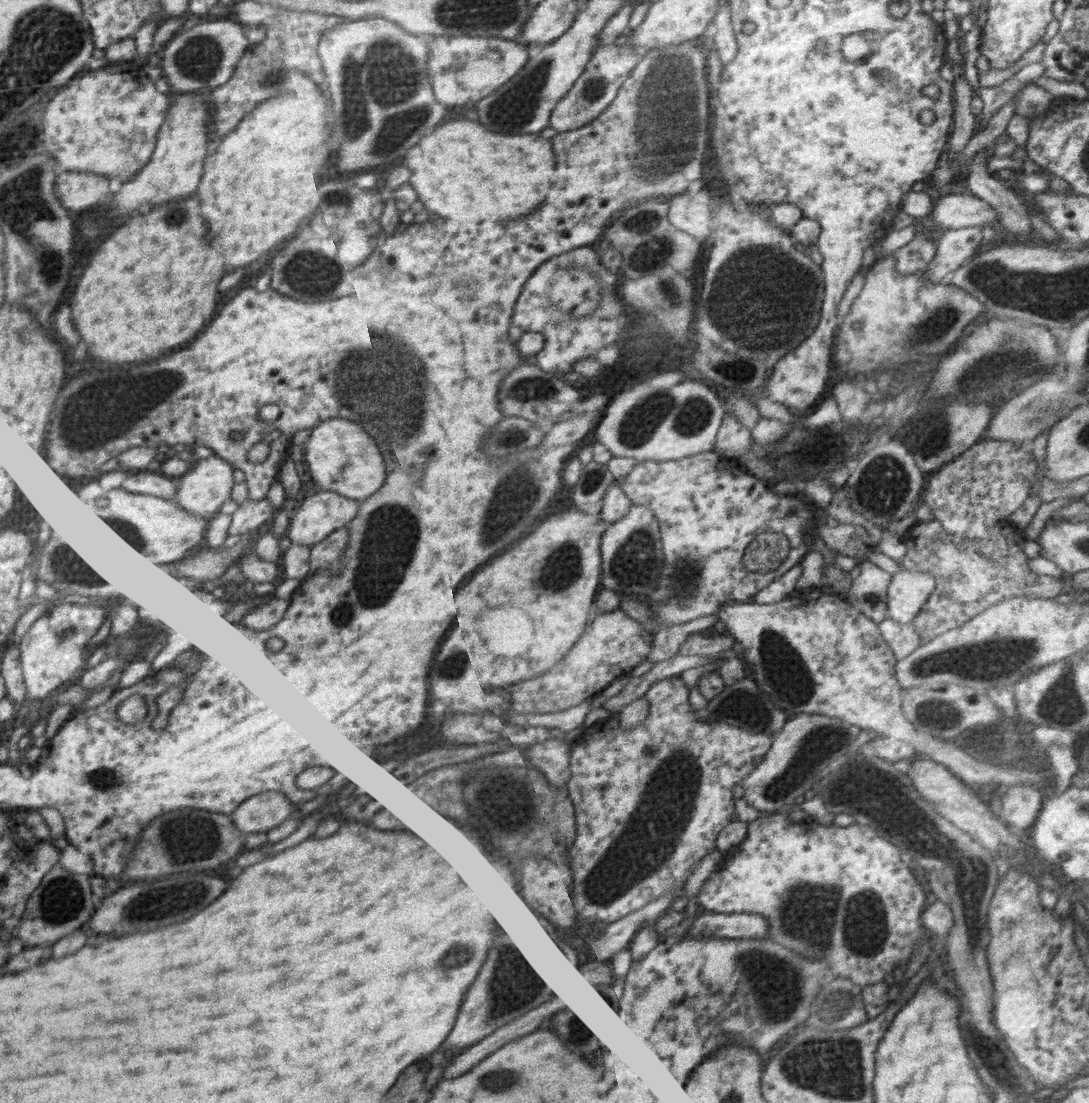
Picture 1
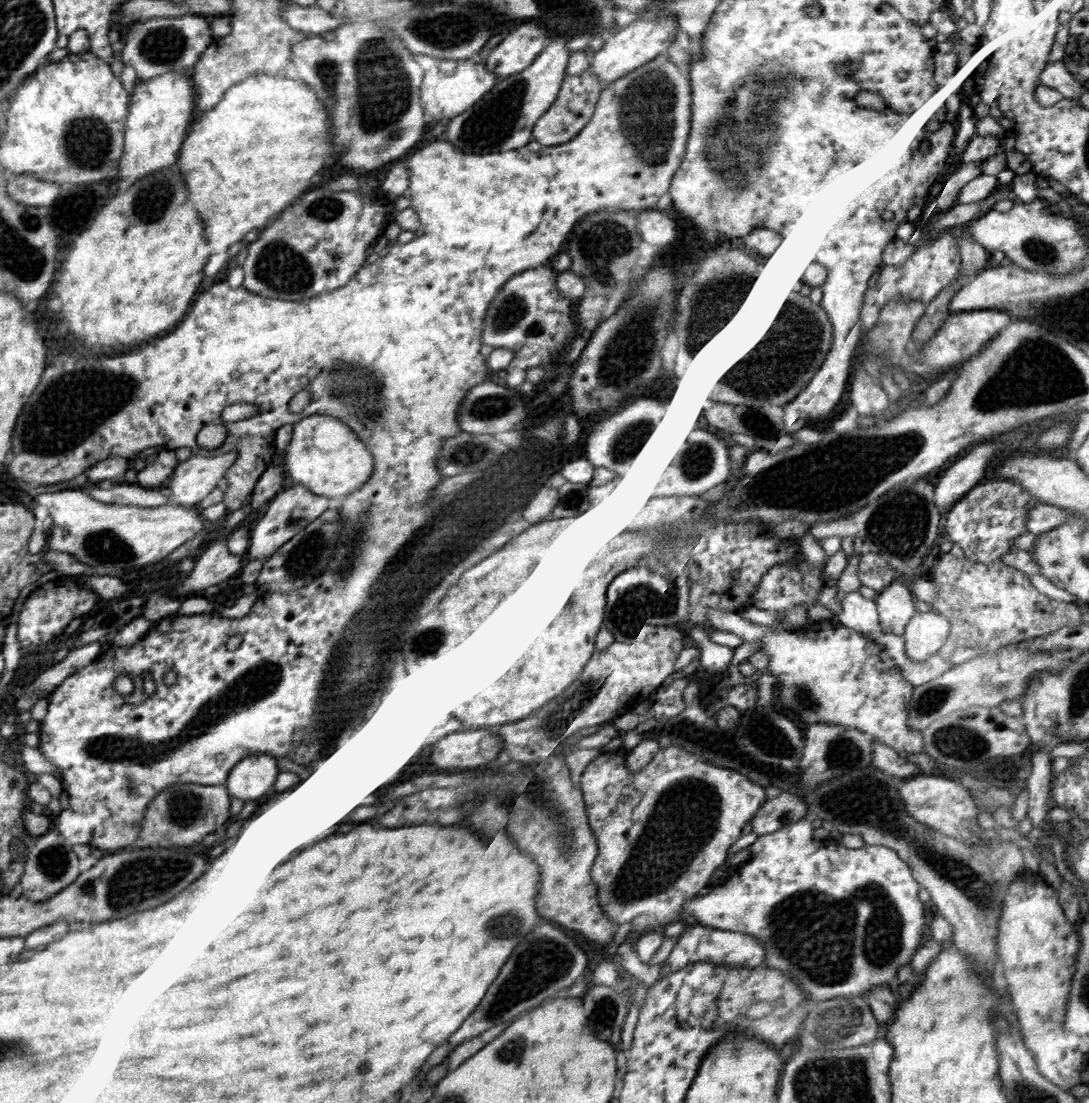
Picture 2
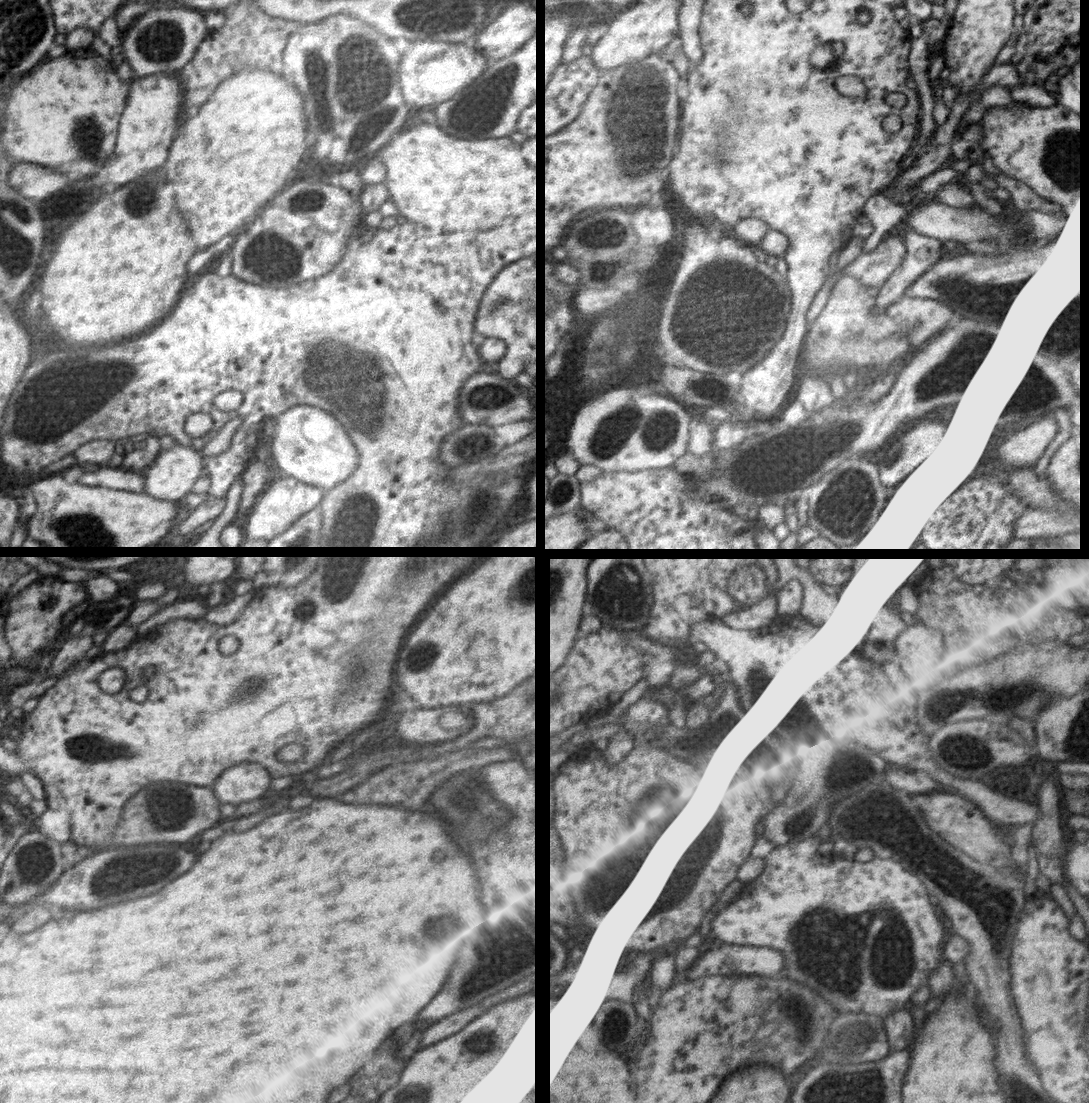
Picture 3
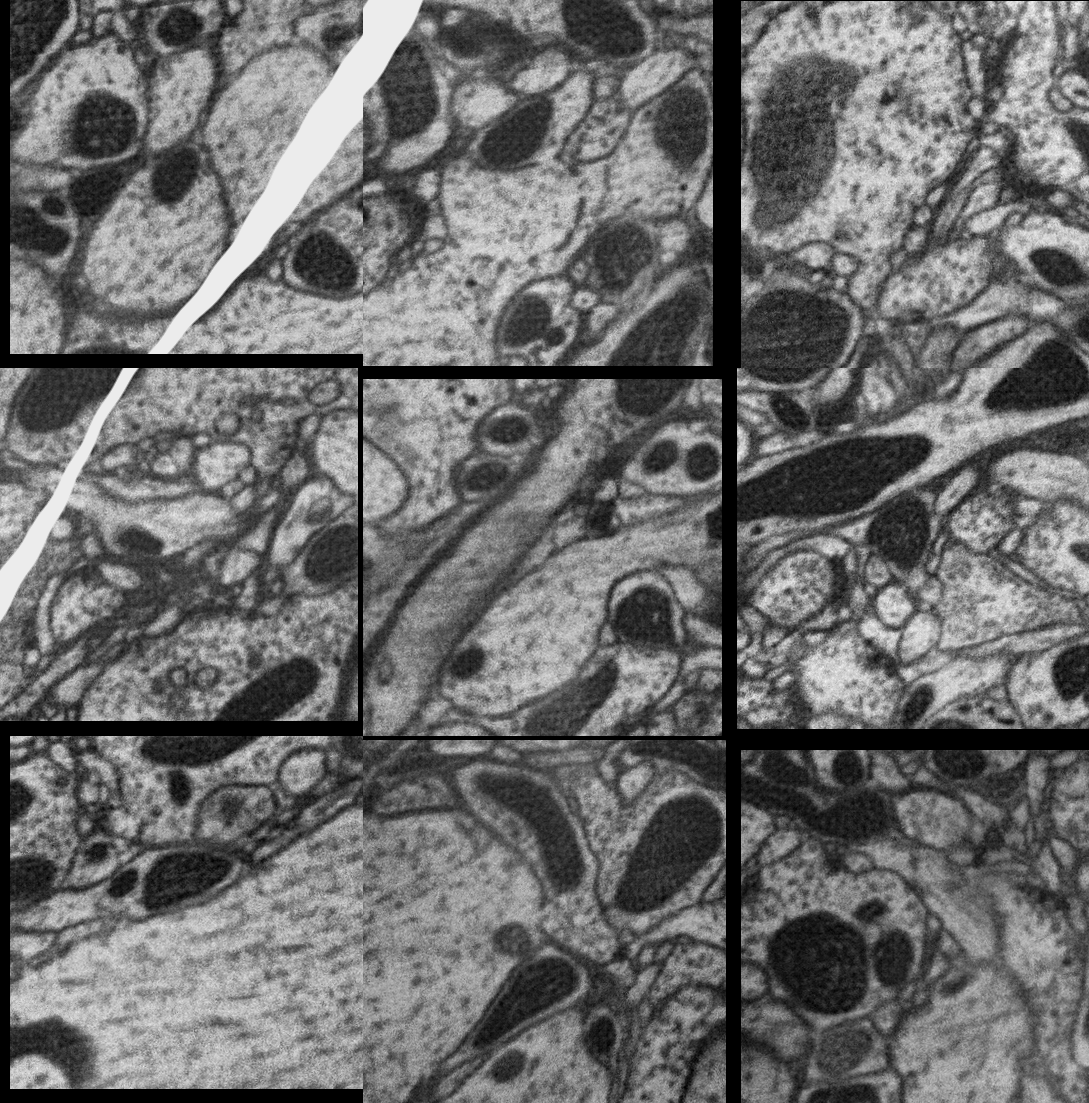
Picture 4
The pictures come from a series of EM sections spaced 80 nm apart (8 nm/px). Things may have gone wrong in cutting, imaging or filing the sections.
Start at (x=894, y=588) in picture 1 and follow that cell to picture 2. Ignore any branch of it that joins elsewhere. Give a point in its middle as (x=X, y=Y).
(x=926, y=634)

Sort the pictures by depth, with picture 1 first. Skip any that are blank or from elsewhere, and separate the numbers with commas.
1, 3, 2, 4

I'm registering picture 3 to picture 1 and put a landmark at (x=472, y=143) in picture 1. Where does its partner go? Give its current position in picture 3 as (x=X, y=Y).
(x=437, y=145)

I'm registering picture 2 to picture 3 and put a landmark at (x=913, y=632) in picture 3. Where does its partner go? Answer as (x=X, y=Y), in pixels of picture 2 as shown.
(x=921, y=611)

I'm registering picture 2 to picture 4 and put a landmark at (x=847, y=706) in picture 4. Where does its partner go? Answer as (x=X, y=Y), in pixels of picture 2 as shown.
(x=847, y=708)

